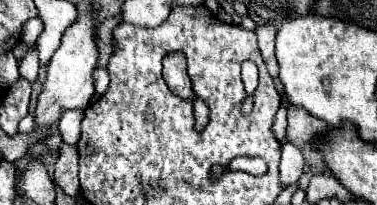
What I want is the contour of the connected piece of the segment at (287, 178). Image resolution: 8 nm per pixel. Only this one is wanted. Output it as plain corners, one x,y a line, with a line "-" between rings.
284,144
282,146
282,160
280,160
282,184
290,186
290,184
298,182
302,172
304,172
304,156
302,156
302,152
292,144

